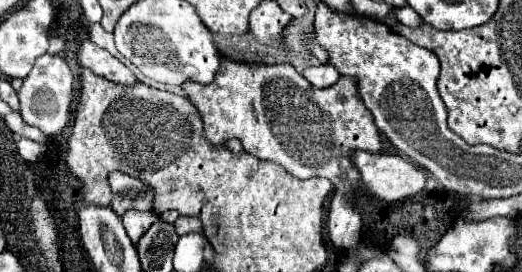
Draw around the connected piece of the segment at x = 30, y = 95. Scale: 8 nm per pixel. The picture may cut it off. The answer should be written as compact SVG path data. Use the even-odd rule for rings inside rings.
M41 55L33 65L31 73L23 79L21 89L17 91L21 101L21 115L25 123L41 129L47 137L59 133L69 121L69 107L71 107L71 93L73 93L73 73L65 59L59 55Z

